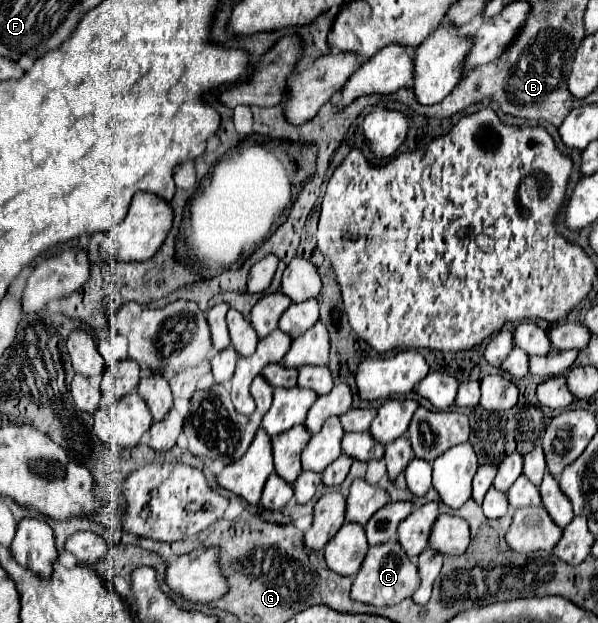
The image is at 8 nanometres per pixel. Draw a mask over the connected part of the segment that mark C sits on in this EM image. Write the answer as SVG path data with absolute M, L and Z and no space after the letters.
M389 541L377 547L369 547L363 565L355 577L355 583L351 587L351 599L375 607L387 607L397 605L403 599L411 597L413 591L419 585L419 573L417 567L411 563L411 559L405 555L405 551L399 547L399 543Z

